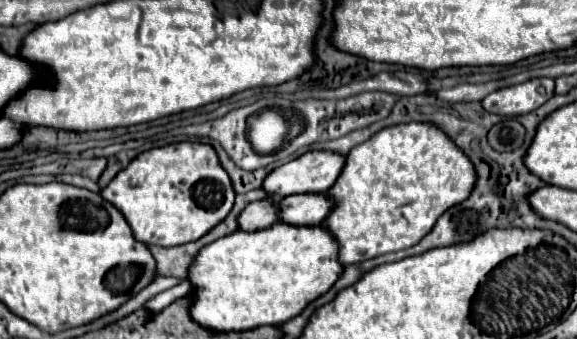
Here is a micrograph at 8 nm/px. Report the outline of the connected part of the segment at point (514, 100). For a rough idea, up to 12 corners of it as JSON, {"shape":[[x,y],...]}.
{"shape":[[549,77],[493,91],[489,113],[517,117],[553,97]]}

